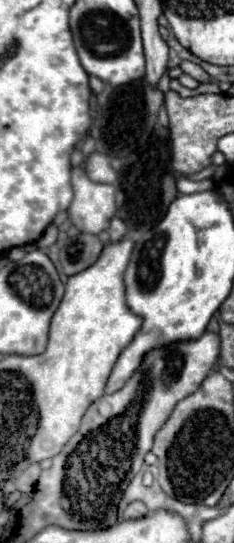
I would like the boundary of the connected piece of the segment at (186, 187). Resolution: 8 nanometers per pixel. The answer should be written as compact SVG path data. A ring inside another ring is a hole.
M180 176L180 178L178 178L178 182L176 182L176 186L178 186L178 190L180 190L182 194L194 194L194 192L210 190L210 188L214 186L214 182L210 182L210 180L194 182L194 180L190 180L190 178L184 178L184 176Z

